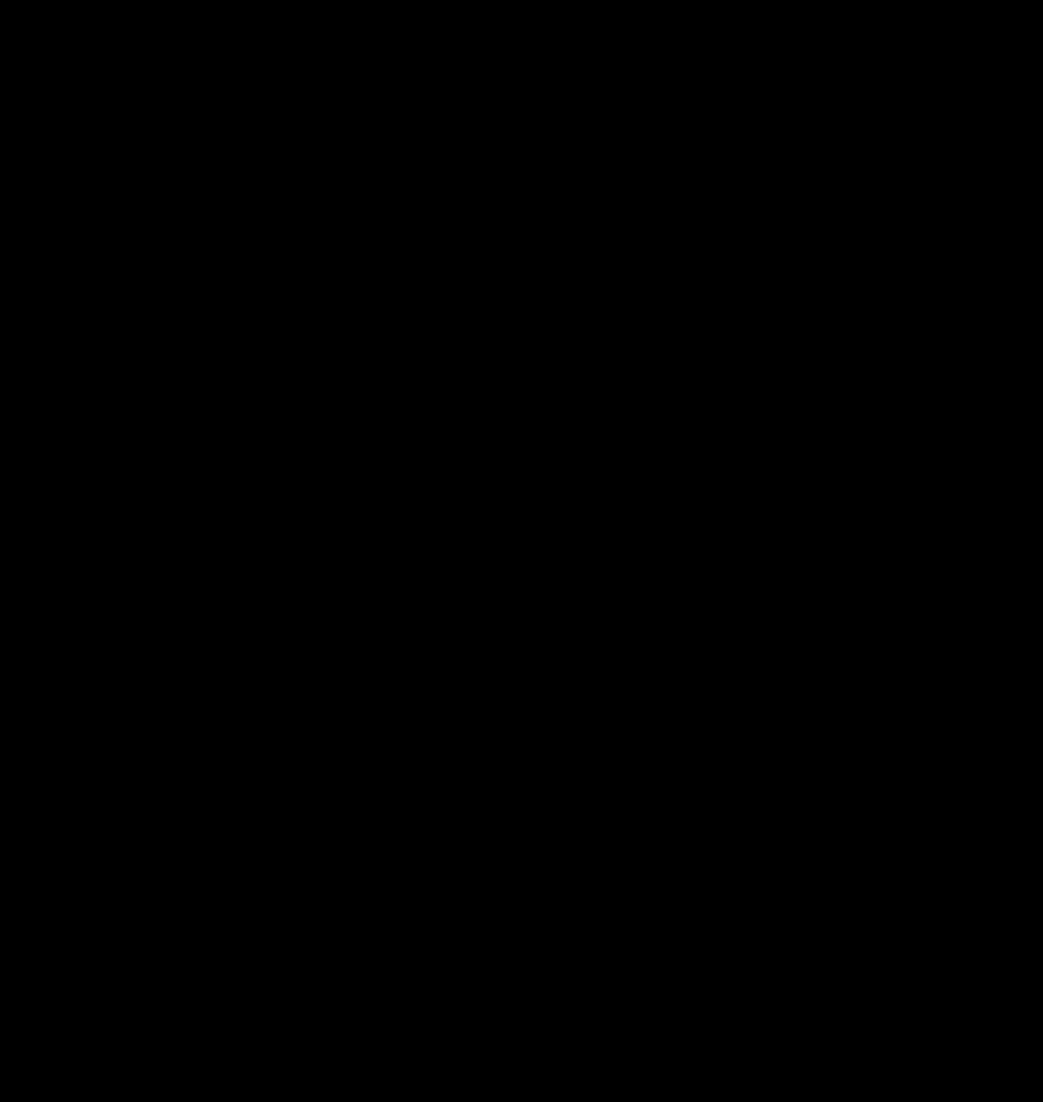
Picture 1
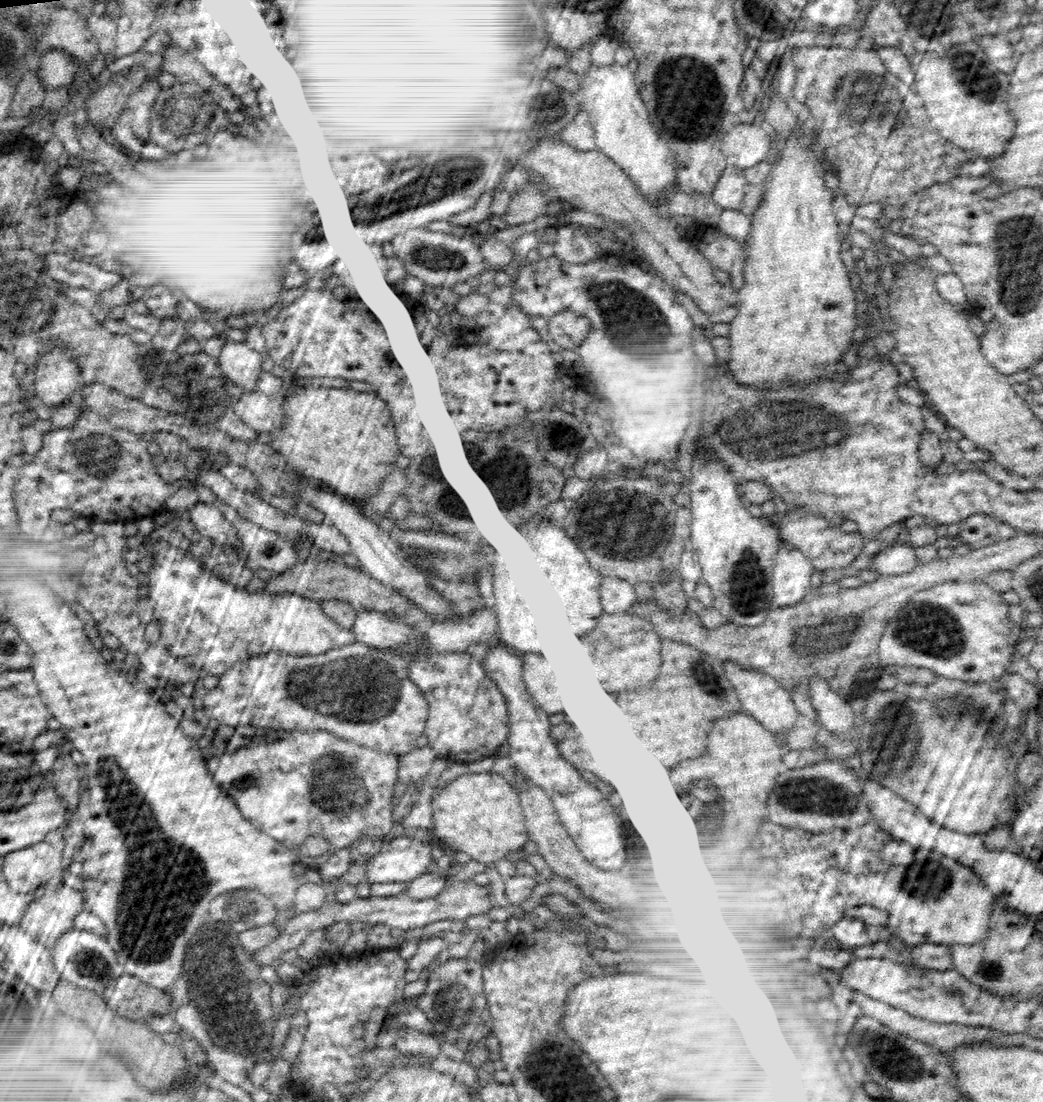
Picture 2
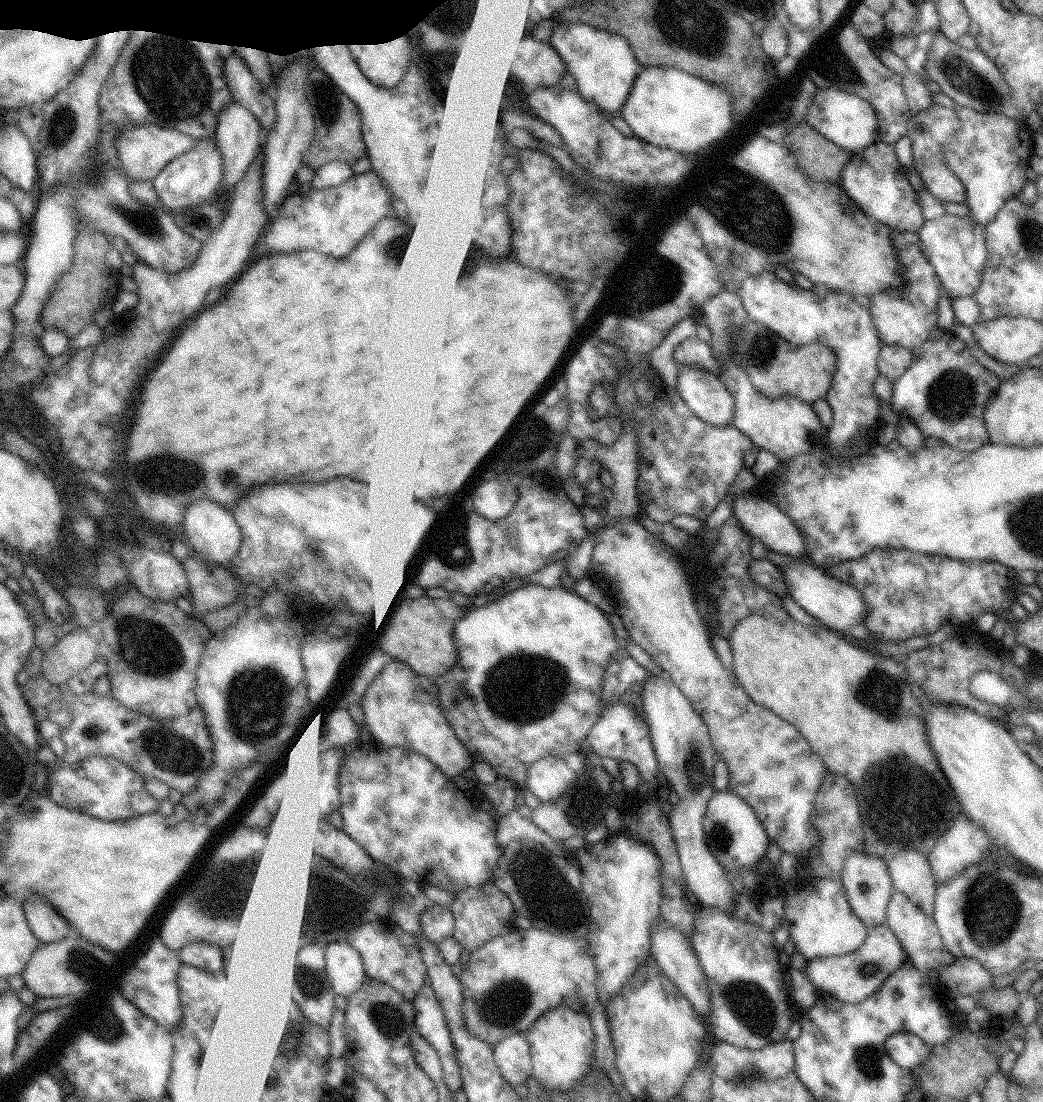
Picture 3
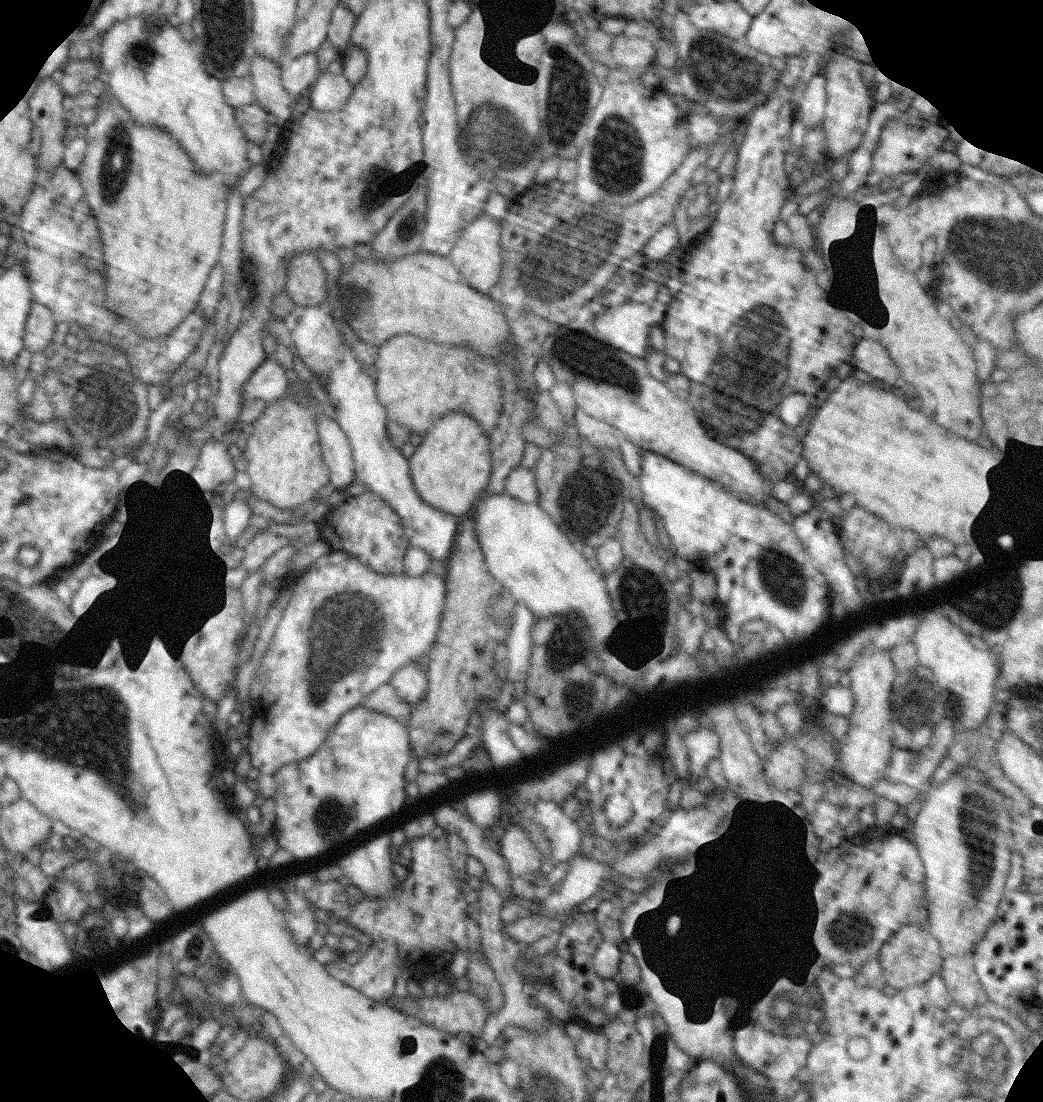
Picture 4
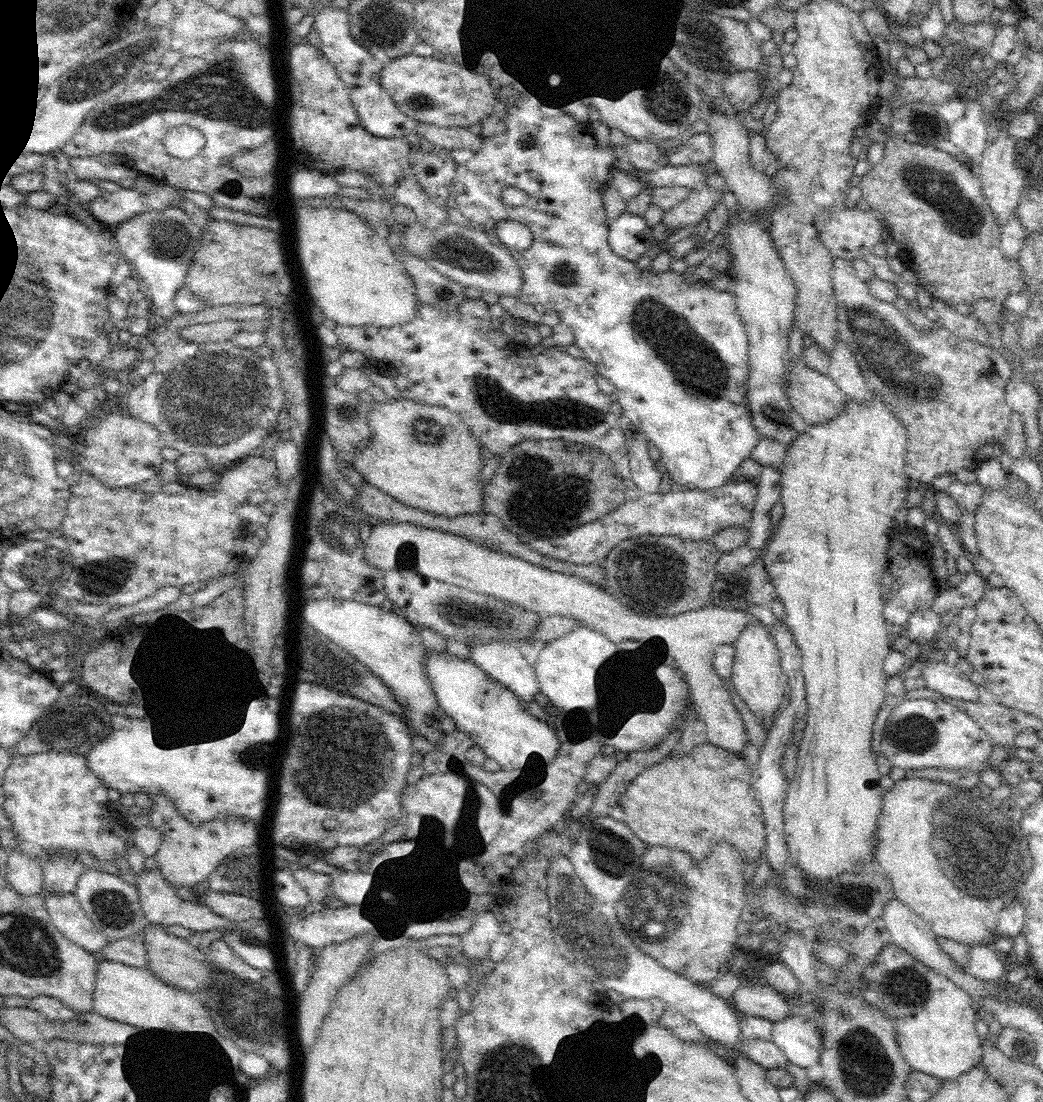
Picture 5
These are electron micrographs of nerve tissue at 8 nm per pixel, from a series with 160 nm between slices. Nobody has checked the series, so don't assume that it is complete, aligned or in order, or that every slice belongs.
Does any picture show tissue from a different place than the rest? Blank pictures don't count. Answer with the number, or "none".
3

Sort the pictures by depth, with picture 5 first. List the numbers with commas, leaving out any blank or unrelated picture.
5, 2, 4

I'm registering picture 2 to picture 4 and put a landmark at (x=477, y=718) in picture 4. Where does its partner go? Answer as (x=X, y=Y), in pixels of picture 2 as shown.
(x=361, y=547)

